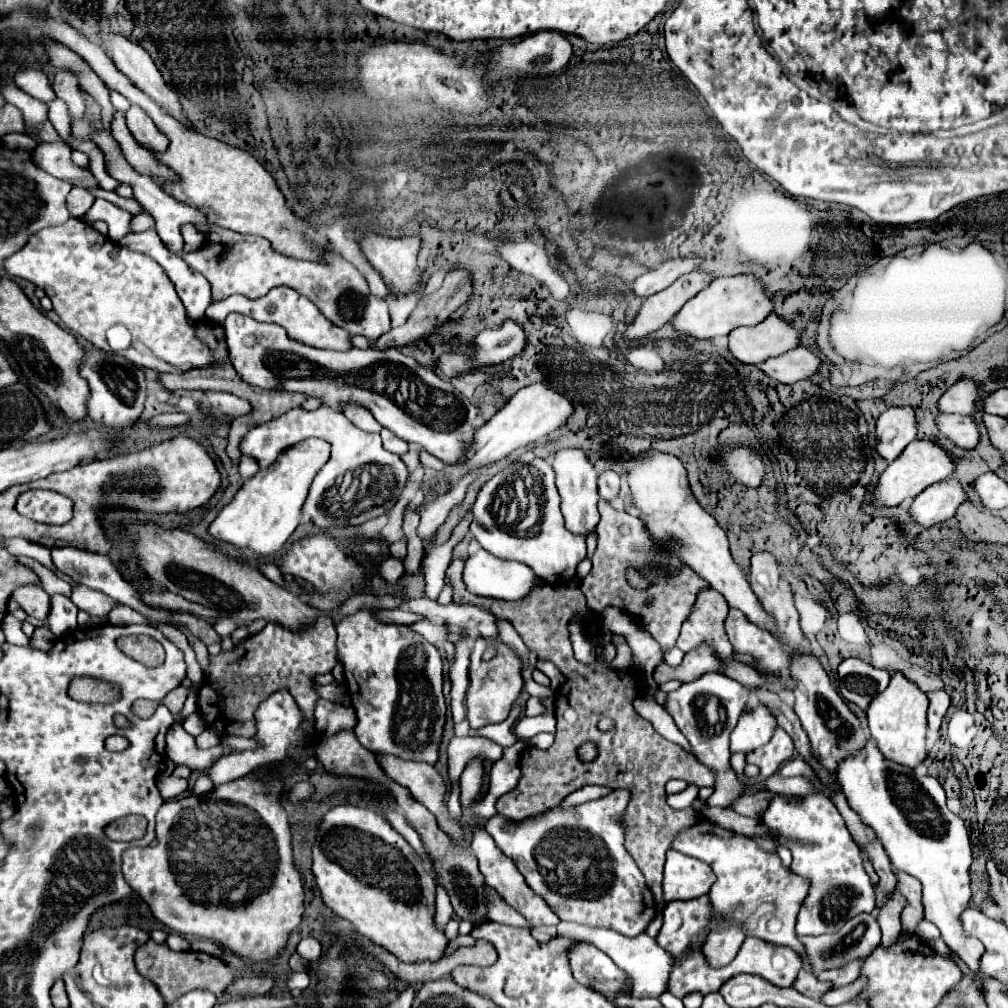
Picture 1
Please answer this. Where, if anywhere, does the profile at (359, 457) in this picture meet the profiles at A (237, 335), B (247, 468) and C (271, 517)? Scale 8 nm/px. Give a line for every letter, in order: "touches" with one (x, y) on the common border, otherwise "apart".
A: touches (333, 408)
B: touches (253, 459)
C: touches (316, 473)

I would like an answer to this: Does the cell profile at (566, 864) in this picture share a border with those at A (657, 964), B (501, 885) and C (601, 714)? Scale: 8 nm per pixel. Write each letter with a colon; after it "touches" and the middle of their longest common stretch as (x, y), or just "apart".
A: touches (603, 927)
B: touches (521, 874)
C: touches (628, 851)

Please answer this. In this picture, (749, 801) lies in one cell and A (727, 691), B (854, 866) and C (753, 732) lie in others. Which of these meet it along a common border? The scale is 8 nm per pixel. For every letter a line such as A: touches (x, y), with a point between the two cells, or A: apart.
A: touches (736, 799)
B: touches (767, 806)
C: apart

